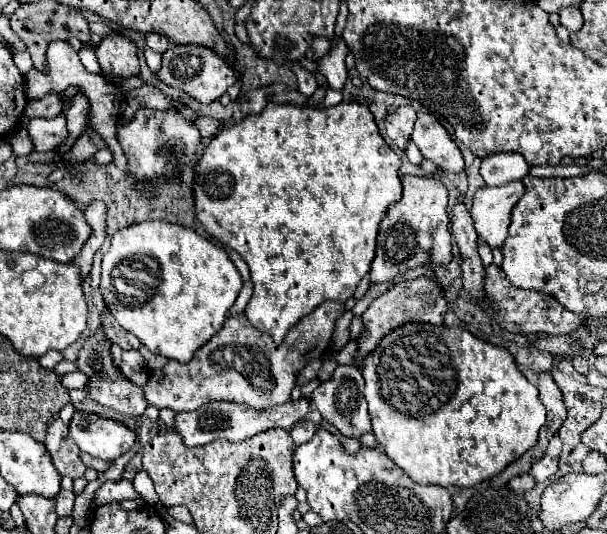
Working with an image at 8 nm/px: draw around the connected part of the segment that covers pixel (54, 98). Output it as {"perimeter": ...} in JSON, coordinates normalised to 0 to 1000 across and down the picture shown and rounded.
{"perimeter":[[[81,174],[71,185],[58,185],[54,193],[44,193],[38,215],[54,223],[54,219],[94,219],[100,212],[100,189],[97,174]]]}

